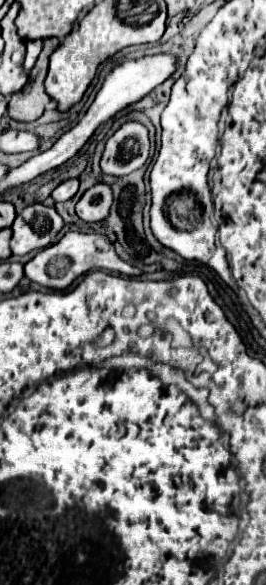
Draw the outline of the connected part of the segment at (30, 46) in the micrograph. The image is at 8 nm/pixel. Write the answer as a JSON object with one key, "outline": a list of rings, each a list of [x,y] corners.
{"outline":[[[28,40],[25,42],[25,45],[26,61],[24,61],[24,67],[26,67],[26,71],[30,71],[42,51],[42,40]]]}

